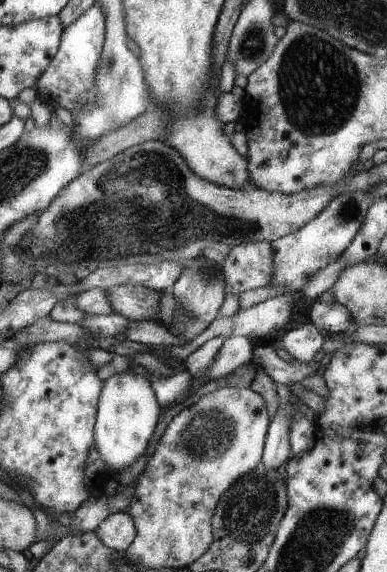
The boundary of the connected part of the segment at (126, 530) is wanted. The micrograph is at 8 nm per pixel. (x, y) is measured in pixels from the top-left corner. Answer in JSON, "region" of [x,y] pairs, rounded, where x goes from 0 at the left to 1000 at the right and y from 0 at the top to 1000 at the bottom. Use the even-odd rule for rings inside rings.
{"region":[[[315,892],[276,900],[240,930],[274,956],[315,965],[346,942],[351,927],[344,907]]]}

